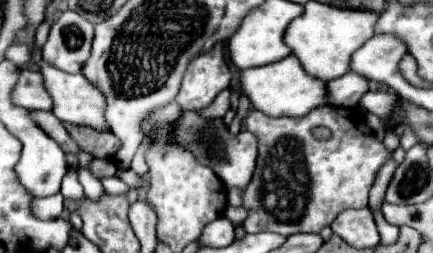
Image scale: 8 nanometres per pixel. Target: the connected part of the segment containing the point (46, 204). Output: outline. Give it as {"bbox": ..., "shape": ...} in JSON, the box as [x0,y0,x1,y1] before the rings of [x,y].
{"bbox":[34,195,62,219],"shape":[[[50,195],[50,197],[42,197],[42,199],[34,199],[34,209],[36,215],[40,215],[42,219],[50,219],[50,217],[58,217],[62,213],[62,195]]]}

